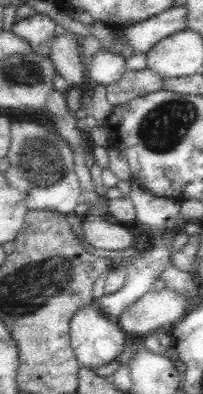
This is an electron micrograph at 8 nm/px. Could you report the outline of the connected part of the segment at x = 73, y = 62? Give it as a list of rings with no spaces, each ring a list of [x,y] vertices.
[[[72,33],[55,35],[51,44],[50,61],[54,63],[56,73],[64,78],[70,87],[80,86],[86,80],[80,45],[80,38]]]

